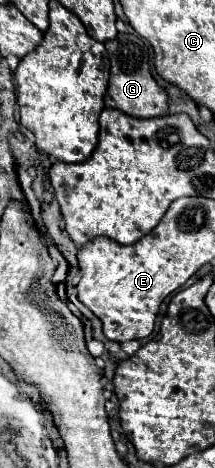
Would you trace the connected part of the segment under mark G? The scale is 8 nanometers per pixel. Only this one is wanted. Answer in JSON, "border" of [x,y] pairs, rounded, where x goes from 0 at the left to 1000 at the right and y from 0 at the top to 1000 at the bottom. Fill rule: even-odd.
{"border":[[[544,73],[526,85],[488,90],[507,120],[507,188],[484,205],[493,231],[535,231],[628,248],[628,252],[730,252],[777,244],[777,201],[712,171],[693,132],[712,124],[712,103],[647,73]]]}

